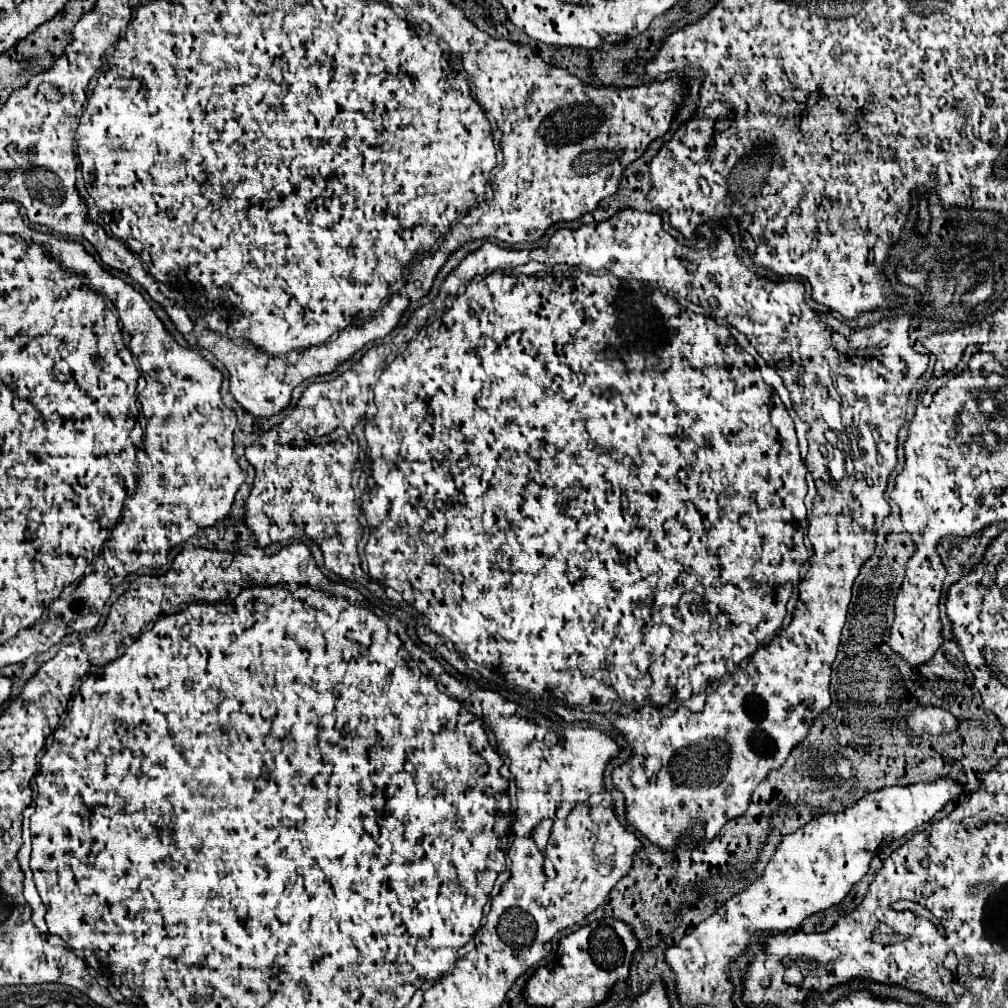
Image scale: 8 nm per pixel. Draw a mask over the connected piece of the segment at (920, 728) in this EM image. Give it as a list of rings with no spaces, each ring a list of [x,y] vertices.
[[[916,706],[916,710],[908,714],[908,728],[914,736],[920,736],[922,732],[940,734],[942,730],[954,730],[956,726],[958,720],[948,710],[934,706]]]

